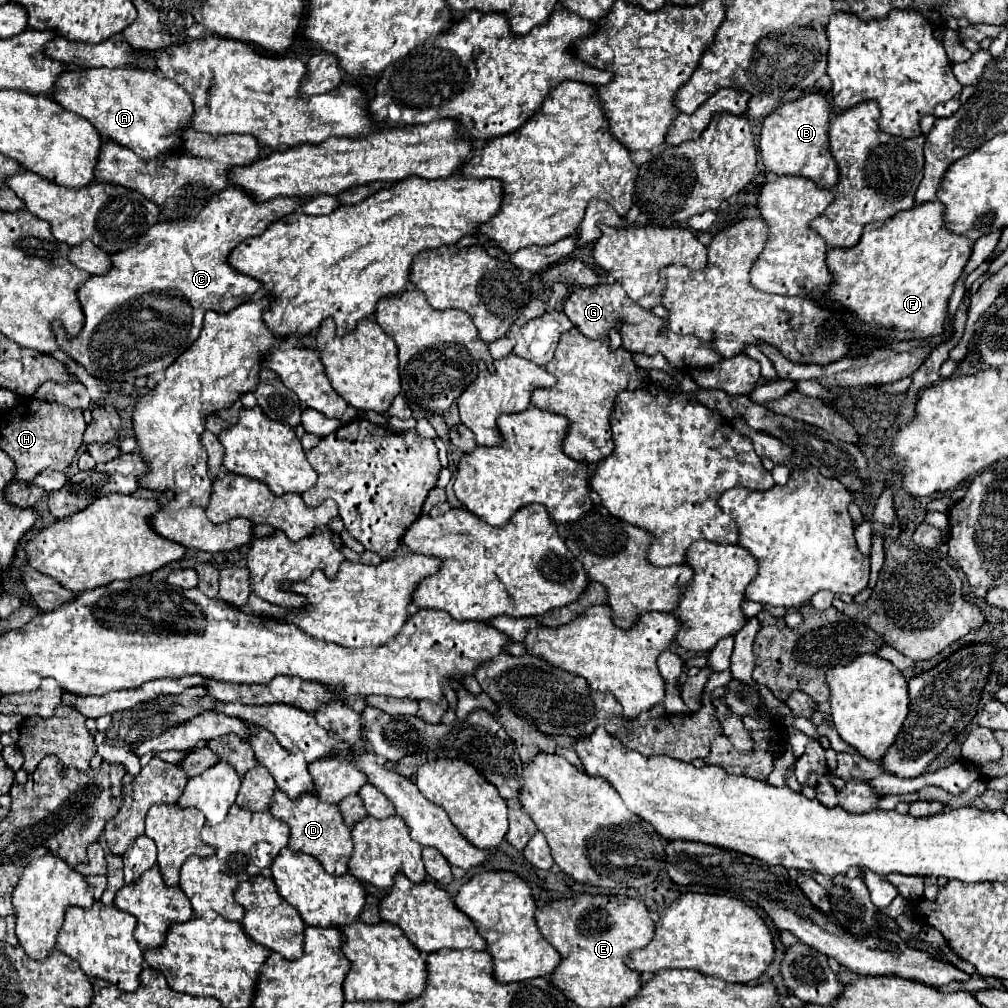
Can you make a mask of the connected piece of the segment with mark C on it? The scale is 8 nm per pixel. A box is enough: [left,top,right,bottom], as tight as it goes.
[56,186,300,382]

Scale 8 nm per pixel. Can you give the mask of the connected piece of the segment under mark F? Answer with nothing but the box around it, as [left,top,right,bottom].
[825,200,972,342]

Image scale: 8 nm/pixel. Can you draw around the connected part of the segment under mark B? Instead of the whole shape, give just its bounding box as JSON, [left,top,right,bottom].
[760,94,838,188]

